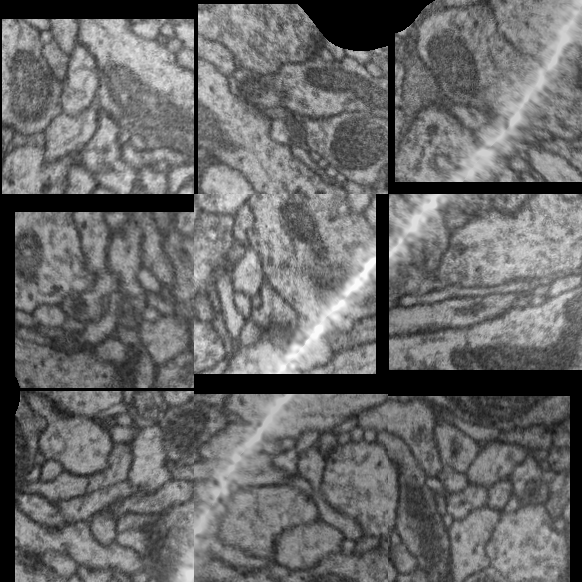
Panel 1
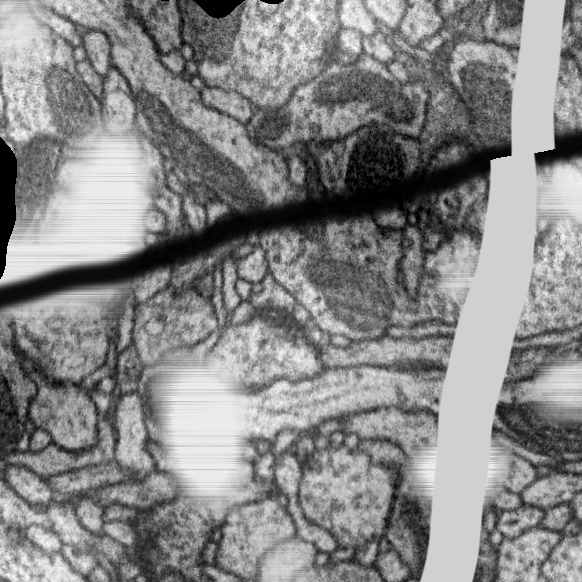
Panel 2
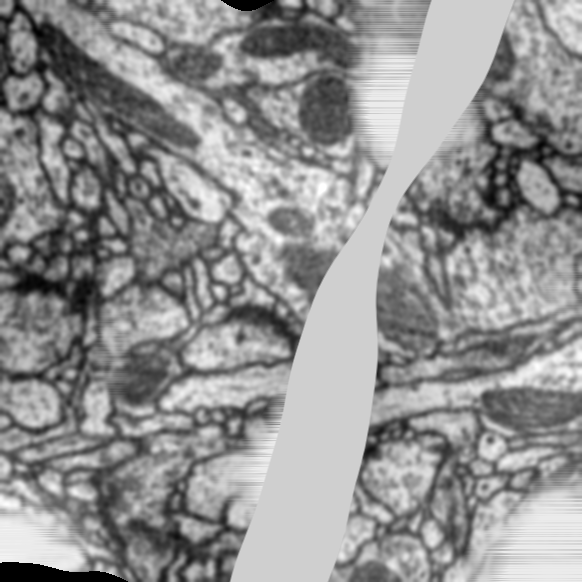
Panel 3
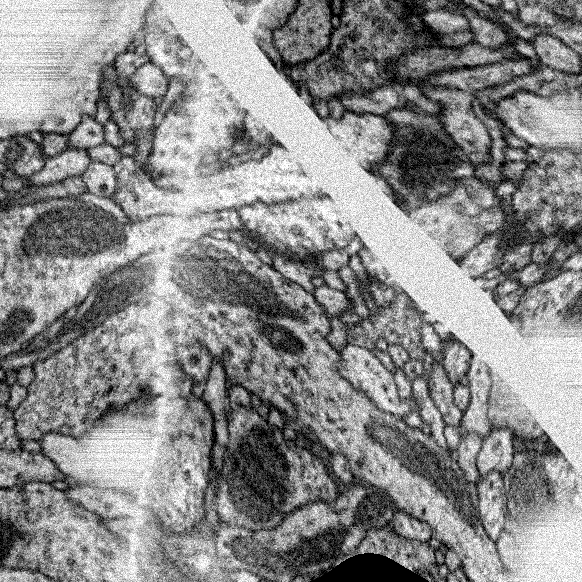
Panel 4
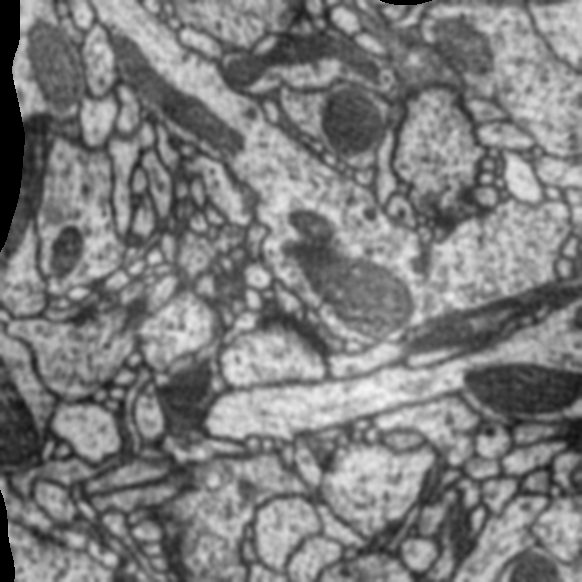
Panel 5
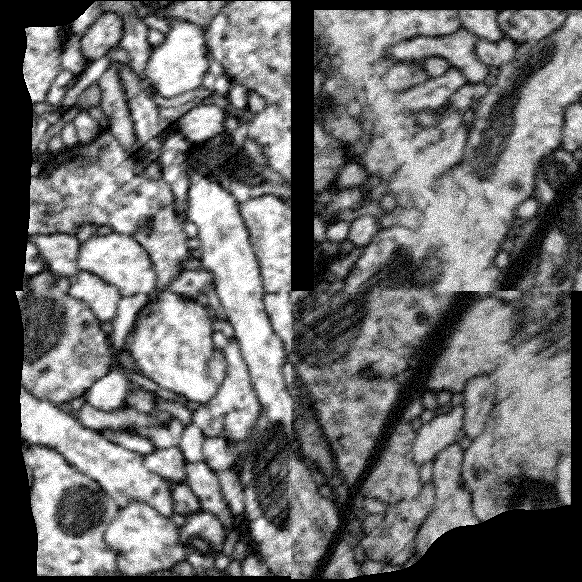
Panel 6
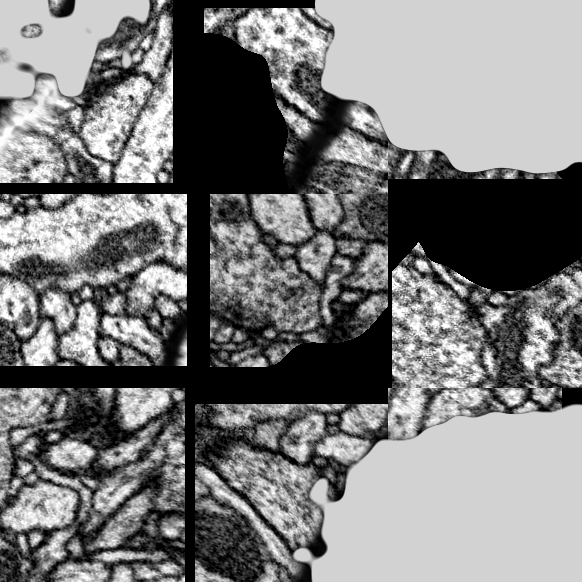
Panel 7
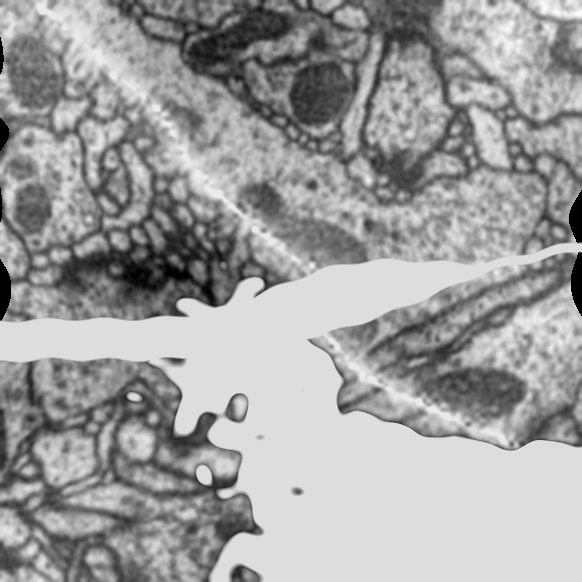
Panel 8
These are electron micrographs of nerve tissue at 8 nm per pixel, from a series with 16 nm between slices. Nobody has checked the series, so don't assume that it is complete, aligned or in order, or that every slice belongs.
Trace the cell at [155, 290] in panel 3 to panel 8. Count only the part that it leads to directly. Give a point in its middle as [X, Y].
[77, 369]

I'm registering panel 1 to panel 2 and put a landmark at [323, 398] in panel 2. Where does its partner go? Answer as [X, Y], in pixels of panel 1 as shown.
[344, 400]

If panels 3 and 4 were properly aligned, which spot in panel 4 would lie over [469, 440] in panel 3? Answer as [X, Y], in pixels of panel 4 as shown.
[126, 185]

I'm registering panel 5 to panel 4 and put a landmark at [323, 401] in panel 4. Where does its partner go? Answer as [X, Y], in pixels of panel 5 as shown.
[281, 169]

